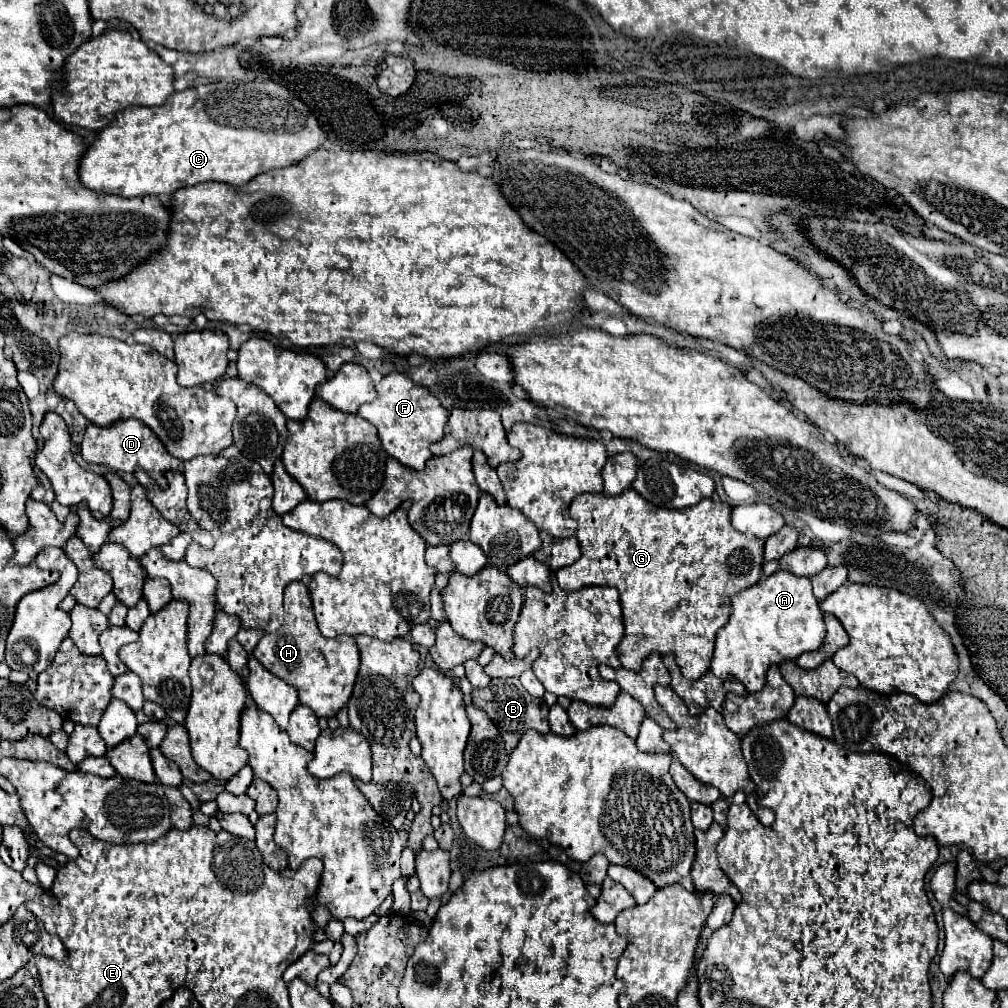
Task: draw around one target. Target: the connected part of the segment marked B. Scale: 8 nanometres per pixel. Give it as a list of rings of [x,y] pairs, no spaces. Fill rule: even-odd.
[[[495,678],[491,680],[491,684],[483,690],[473,690],[473,704],[479,706],[481,710],[485,710],[489,714],[489,718],[495,722],[495,726],[499,728],[503,742],[505,742],[505,750],[511,752],[519,738],[527,732],[527,730],[539,730],[541,734],[549,732],[549,722],[547,722],[547,712],[549,706],[545,704],[543,698],[535,698],[531,696],[517,678]]]

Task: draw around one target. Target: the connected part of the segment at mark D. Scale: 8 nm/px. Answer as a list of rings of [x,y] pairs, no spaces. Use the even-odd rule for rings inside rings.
[[[127,418],[117,422],[115,426],[95,426],[89,424],[81,442],[81,454],[91,464],[103,464],[115,472],[133,472],[137,466],[141,466],[155,482],[161,482],[163,474],[169,470],[179,470],[181,462],[177,458],[171,458],[161,440],[147,428],[143,422],[135,418]]]

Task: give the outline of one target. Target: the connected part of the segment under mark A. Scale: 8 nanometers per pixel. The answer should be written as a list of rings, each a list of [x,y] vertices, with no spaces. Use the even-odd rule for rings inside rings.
[[[779,570],[769,578],[761,578],[755,586],[737,592],[731,602],[731,618],[727,626],[717,632],[715,652],[711,660],[711,672],[721,680],[737,680],[747,692],[759,692],[765,682],[765,674],[771,664],[781,664],[785,660],[797,660],[803,652],[819,650],[825,640],[825,622],[819,612],[819,602],[813,596],[809,578],[797,578],[787,570]]]

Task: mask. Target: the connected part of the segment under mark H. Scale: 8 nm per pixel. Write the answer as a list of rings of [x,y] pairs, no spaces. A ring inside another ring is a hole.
[[[291,582],[285,588],[285,622],[277,632],[265,634],[263,640],[259,640],[259,644],[255,646],[253,656],[275,676],[283,678],[287,684],[295,686],[299,690],[299,702],[303,706],[309,706],[317,716],[325,716],[325,718],[333,718],[337,716],[337,712],[347,706],[351,692],[353,692],[353,684],[357,678],[357,670],[359,670],[359,650],[357,644],[353,640],[353,636],[337,636],[337,638],[323,638],[315,616],[313,616],[313,606],[311,606],[311,596],[309,596],[309,586],[307,582]]]

